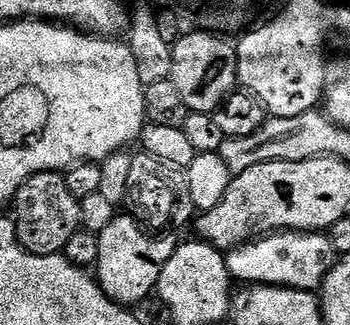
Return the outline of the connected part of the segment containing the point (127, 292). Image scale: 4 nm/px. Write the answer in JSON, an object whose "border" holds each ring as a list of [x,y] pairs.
{"border":[[[119,213],[98,236],[99,256],[93,264],[93,271],[97,276],[99,288],[113,302],[128,309],[134,308],[136,306],[134,303],[139,303],[142,299],[149,298],[150,295],[152,298],[153,292],[159,286],[158,277],[177,246],[174,234],[163,233],[158,237],[152,237],[140,227],[132,215]]]}

